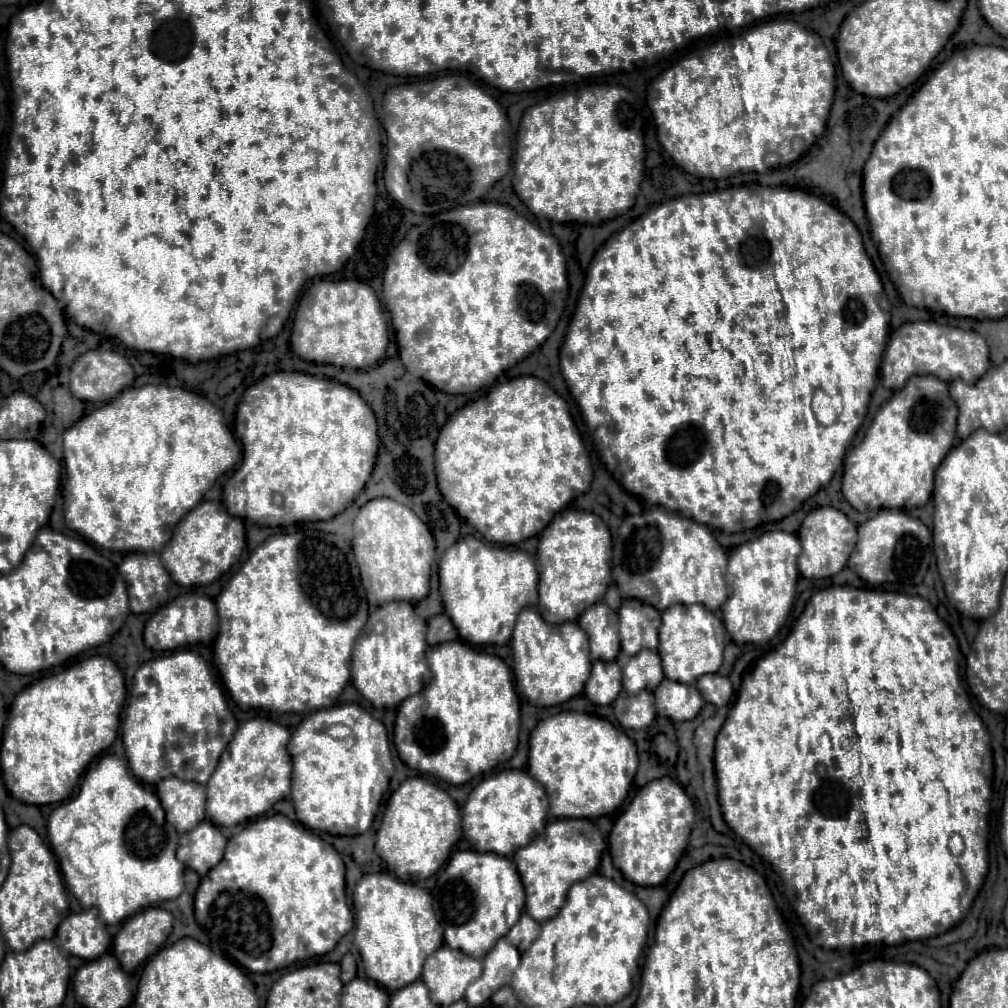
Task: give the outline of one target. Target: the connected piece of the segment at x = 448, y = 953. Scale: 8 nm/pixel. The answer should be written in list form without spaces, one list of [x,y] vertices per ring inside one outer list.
[[[442,945],[426,959],[422,981],[436,1005],[450,1005],[464,997],[466,987],[478,979],[478,973],[482,973],[482,961]]]

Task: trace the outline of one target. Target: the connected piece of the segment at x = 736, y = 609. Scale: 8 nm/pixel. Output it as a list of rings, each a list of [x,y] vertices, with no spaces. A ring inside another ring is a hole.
[[[768,531],[760,535],[756,541],[748,541],[734,547],[730,551],[728,559],[728,571],[726,571],[726,584],[732,584],[732,595],[722,605],[722,619],[726,625],[726,631],[734,639],[734,643],[768,643],[774,635],[777,635],[786,623],[791,612],[798,581],[798,567],[796,559],[800,553],[800,541],[794,533],[786,531]]]

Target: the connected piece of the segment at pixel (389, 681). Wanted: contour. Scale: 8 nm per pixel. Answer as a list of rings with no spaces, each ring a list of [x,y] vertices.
[[[392,601],[374,609],[352,651],[352,683],[376,709],[398,707],[406,697],[422,691],[426,663],[426,621],[406,601]]]

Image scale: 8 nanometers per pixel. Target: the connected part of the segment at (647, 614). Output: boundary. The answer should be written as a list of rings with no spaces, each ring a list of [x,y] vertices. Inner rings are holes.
[[[624,599],[618,609],[620,647],[626,655],[658,647],[660,613],[638,599]]]

